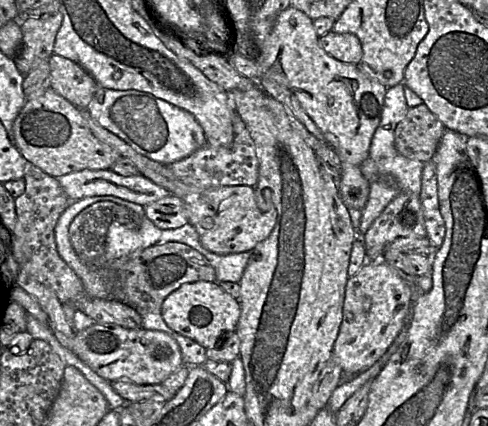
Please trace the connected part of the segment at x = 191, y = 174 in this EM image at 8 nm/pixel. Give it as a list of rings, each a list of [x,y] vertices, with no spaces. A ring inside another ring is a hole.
[[[236,113],[233,116],[233,142],[227,146],[206,144],[188,157],[166,165],[185,185],[206,190],[221,186],[252,186],[258,182],[259,161],[250,132]]]

